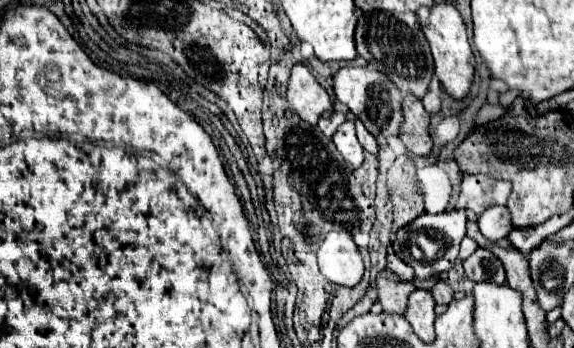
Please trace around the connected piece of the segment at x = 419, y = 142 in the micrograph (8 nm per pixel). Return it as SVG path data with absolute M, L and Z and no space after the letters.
M407 93L403 101L403 115L405 115L405 123L401 125L403 145L411 153L427 157L433 151L433 139L429 133L429 119L431 119L429 113L425 111L423 103L417 97Z

